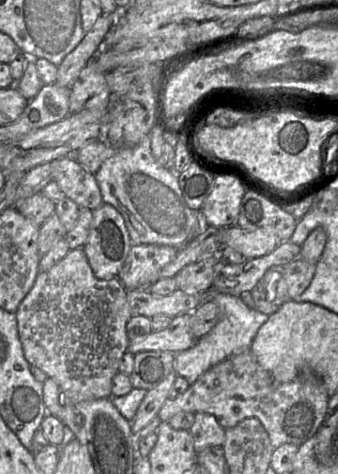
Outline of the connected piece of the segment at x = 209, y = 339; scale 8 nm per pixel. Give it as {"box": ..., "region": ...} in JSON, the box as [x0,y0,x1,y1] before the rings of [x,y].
{"box":[174,293,269,384],"region":[[[211,293],[205,301],[213,301],[220,309],[220,319],[207,334],[197,340],[189,349],[175,354],[174,371],[176,375],[193,384],[205,371],[226,358],[249,350],[259,328],[268,320],[269,315],[249,308],[239,296]]]}

